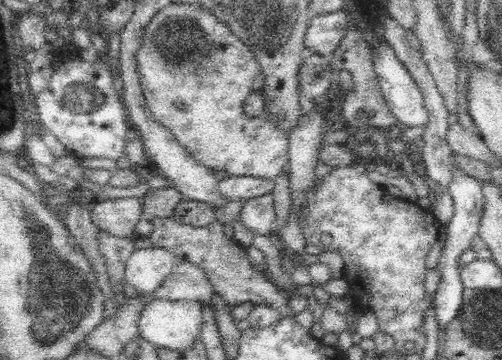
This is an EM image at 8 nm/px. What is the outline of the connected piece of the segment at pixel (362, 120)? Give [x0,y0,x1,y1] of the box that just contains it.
[330,27,398,131]

